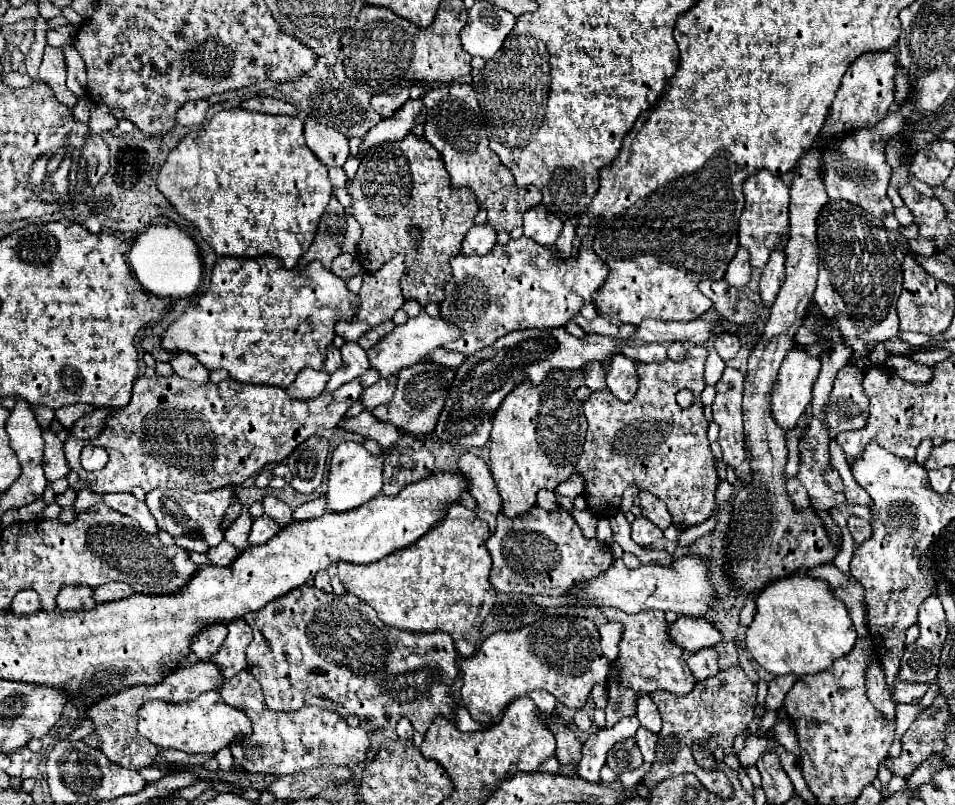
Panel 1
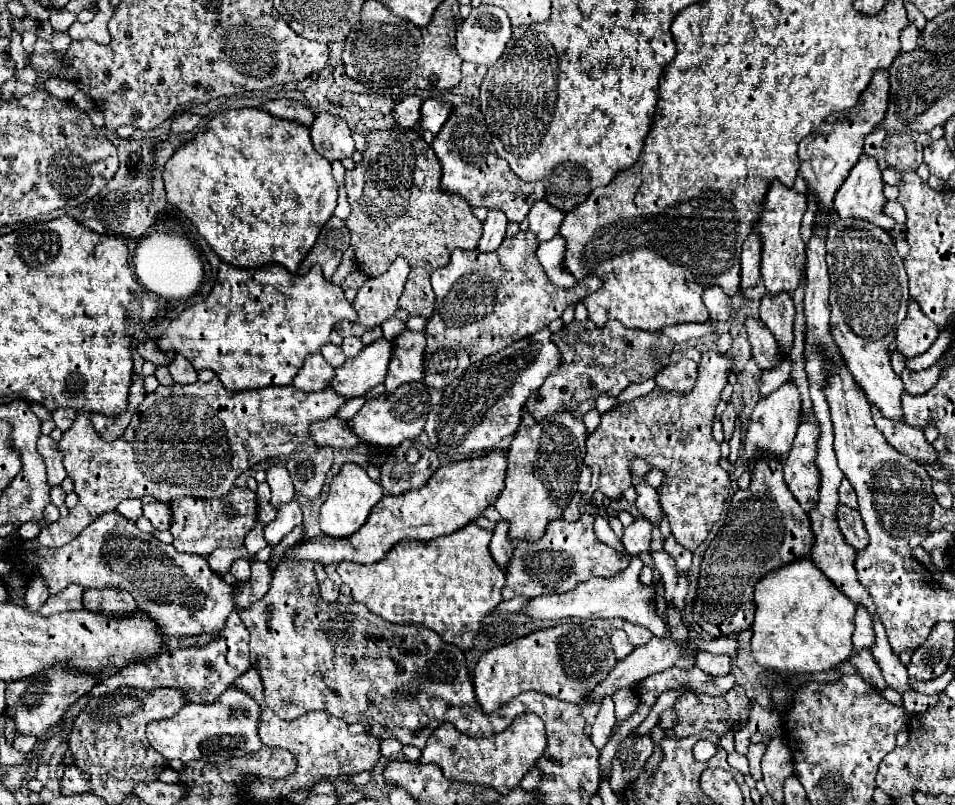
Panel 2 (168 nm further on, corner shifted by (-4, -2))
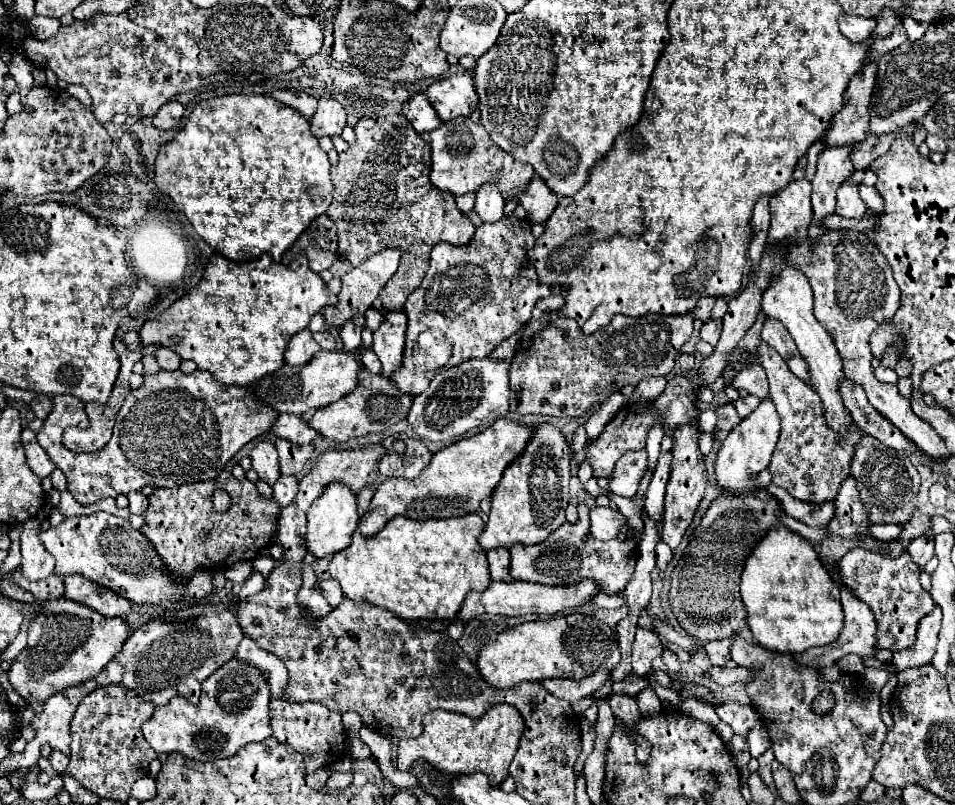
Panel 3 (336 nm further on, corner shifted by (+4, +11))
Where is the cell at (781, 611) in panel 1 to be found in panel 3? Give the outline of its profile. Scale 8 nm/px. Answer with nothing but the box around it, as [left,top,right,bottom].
[740,525,844,653]

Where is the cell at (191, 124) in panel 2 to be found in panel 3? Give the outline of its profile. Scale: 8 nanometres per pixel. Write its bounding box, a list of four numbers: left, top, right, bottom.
[152,101,184,129]

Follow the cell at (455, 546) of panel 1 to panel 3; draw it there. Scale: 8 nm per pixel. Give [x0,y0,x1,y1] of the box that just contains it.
[328,515,490,619]

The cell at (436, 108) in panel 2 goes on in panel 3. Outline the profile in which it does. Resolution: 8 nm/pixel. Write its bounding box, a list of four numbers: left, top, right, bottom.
[426,71,478,121]

